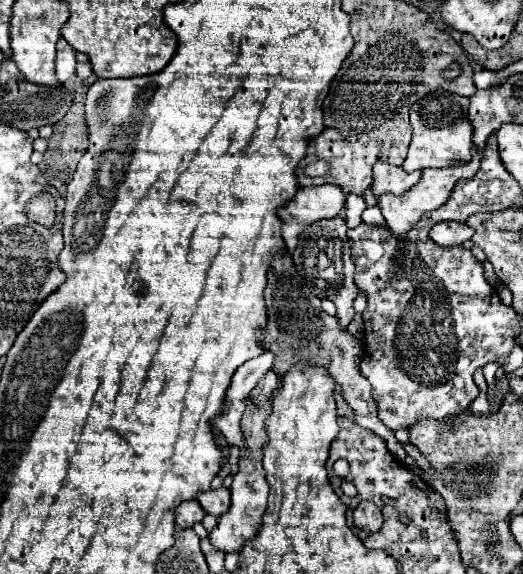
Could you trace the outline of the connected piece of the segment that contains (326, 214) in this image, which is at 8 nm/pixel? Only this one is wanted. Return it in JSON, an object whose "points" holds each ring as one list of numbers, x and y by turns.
{"points":[[321,185,321,187,301,187,295,197,279,211,283,219,283,239,289,243,287,247,293,251,295,241,307,225,333,219,345,207,345,193,337,185]]}

